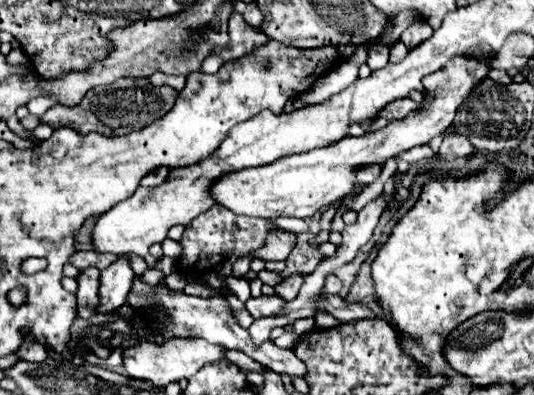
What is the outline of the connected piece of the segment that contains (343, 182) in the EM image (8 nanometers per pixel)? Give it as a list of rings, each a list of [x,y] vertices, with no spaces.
[[[453,57],[443,69],[431,73],[423,79],[427,87],[425,105],[413,113],[409,113],[401,121],[393,121],[391,125],[371,131],[363,137],[343,137],[327,147],[317,147],[307,153],[287,155],[279,161],[273,161],[263,167],[243,169],[239,173],[229,173],[221,177],[211,193],[219,205],[227,205],[237,215],[247,217],[311,217],[313,213],[329,207],[337,199],[343,199],[357,185],[357,171],[369,163],[383,163],[395,155],[405,153],[411,147],[425,145],[433,137],[443,135],[447,127],[453,123],[453,117],[463,103],[463,99],[473,91],[473,87],[487,77],[489,63],[473,61],[465,57]]]

